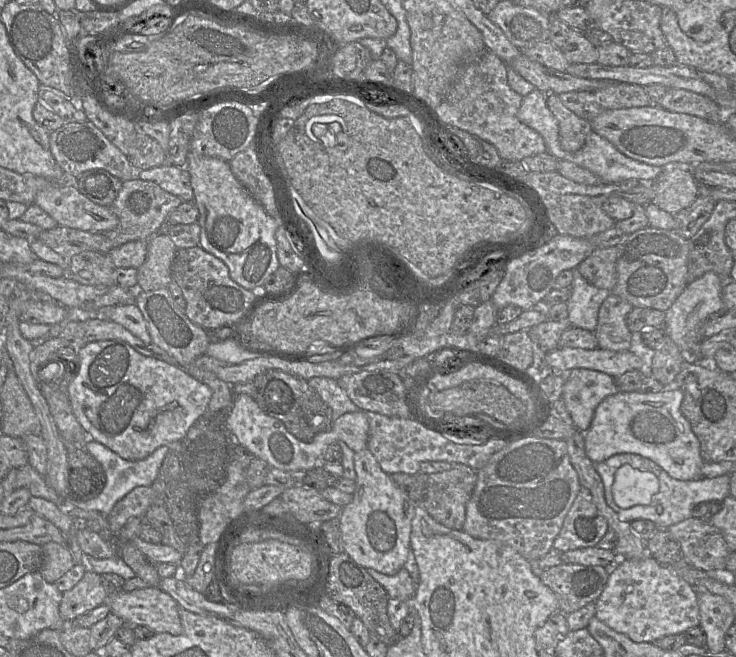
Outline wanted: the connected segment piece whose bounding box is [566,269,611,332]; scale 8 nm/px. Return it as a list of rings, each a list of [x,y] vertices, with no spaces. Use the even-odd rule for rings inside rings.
[[[577,269],[572,271],[571,296],[566,302],[568,320],[571,327],[594,332],[597,326],[599,308],[611,291],[589,284]]]

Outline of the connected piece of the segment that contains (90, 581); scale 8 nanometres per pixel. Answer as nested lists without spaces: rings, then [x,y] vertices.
[[[86,570],[83,578],[62,595],[59,614],[64,622],[71,622],[77,617],[103,605],[108,594],[102,583],[102,576]]]

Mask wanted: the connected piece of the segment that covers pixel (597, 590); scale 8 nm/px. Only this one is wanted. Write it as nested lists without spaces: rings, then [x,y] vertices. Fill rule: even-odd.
[[[560,564],[545,569],[539,577],[555,593],[558,611],[567,615],[598,599],[608,581],[610,569]]]

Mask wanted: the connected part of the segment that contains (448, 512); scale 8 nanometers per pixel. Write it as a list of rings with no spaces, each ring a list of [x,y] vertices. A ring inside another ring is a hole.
[[[461,463],[451,465],[450,470],[427,476],[422,506],[440,524],[462,530],[466,504],[474,491],[478,470]]]

